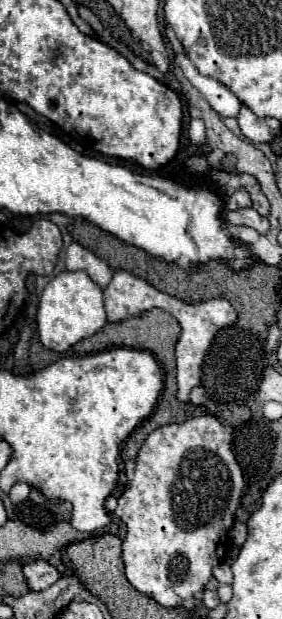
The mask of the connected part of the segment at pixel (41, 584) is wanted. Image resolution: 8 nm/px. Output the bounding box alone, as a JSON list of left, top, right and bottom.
[23,559,61,591]

